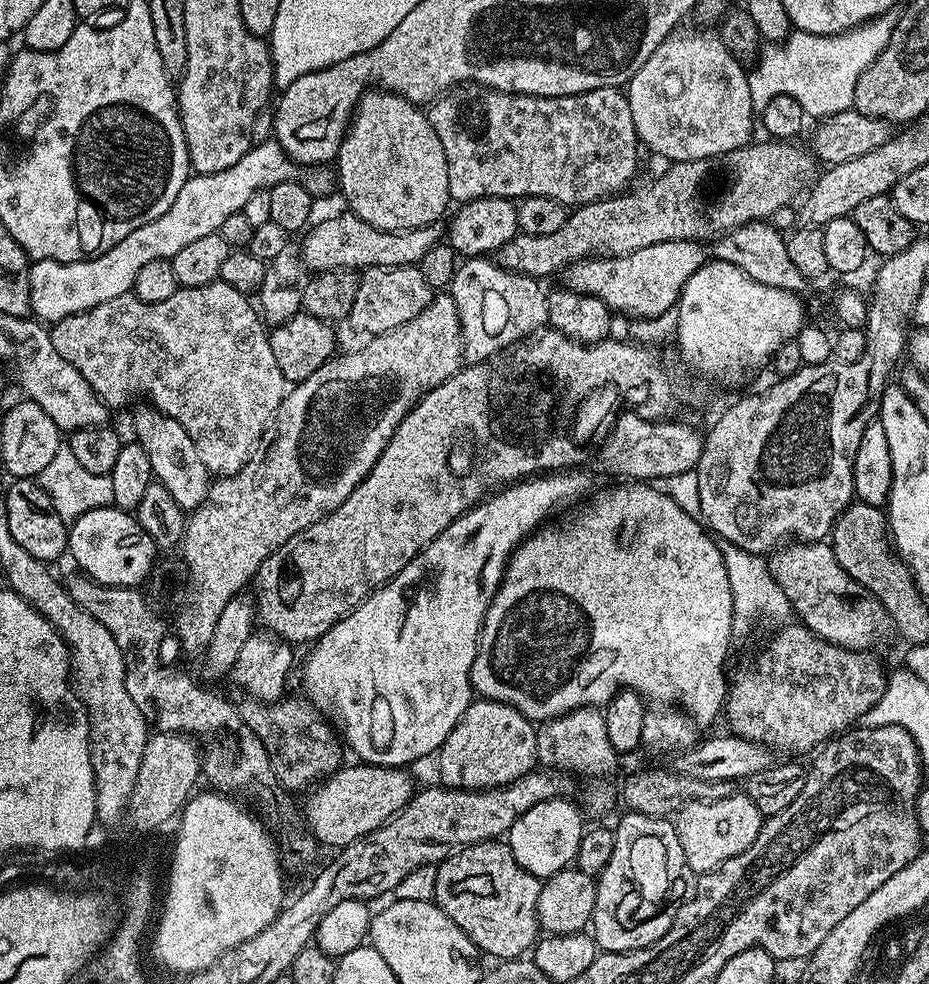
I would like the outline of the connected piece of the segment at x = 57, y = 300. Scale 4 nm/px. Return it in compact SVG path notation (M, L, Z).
M269 138L261 144L253 144L242 158L238 158L238 162L234 162L234 166L226 170L205 176L189 175L182 190L178 190L178 198L170 202L170 210L166 210L166 214L158 214L154 222L138 226L138 230L126 234L126 238L110 246L110 250L78 262L35 261L28 269L31 315L51 326L62 318L88 312L102 302L110 302L110 298L129 295L134 286L134 278L138 278L138 270L142 270L142 266L155 260L171 260L188 243L197 238L206 238L206 234L219 233L222 222L226 222L230 214L243 212L250 194L297 179L296 172L298 165L285 156L275 139Z

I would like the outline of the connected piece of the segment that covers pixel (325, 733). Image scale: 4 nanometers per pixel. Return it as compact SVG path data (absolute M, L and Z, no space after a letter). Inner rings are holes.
M288 699L248 702L248 705L240 708L240 716L244 719L244 725L266 748L266 758L270 758L272 774L276 777L279 787L296 792L299 788L311 789L320 781L327 780L335 772L339 772L342 767L340 761L342 746L338 740L336 742L332 738L333 729L325 723L321 713L307 699Z

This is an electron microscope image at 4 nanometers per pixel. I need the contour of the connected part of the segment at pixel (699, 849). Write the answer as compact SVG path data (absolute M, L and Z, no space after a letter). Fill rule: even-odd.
M733 794L717 800L694 800L685 804L674 816L678 842L682 842L682 854L686 854L690 870L697 874L714 870L722 862L742 854L742 850L758 838L764 822L765 817L760 815L758 806L754 806L746 794Z

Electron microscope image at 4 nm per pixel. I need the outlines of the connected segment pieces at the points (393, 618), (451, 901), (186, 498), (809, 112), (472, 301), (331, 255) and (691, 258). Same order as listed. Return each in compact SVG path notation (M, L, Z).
M560 470L555 474L536 474L531 478L509 483L507 486L493 491L487 498L473 504L467 512L462 513L454 522L450 522L450 526L446 526L446 530L439 532L393 580L387 580L380 588L374 589L353 612L343 616L334 626L330 626L330 630L326 630L326 634L322 634L320 639L307 649L309 652L308 657L304 660L305 693L303 692L303 695L331 721L339 735L340 732L344 735L344 738L342 737L343 743L345 745L348 743L352 747L356 758L366 764L379 764L381 768L404 768L409 766L408 764L414 763L415 760L430 755L431 752L432 755L439 753L440 747L444 745L450 734L450 730L454 730L454 726L458 726L462 714L474 699L472 667L480 642L480 628L484 625L486 610L504 577L504 567L508 564L508 557L524 537L535 532L553 515L551 512L559 504L564 504L567 500L576 502L589 495L588 476L580 471L584 470Z
M494 839L481 844L469 844L459 852L453 852L448 859L441 860L436 873L438 882L435 903L439 904L440 909L476 943L476 947L485 957L496 956L497 961L515 960L523 957L535 945L541 931L536 911L542 880L518 863L507 843Z
M144 406L136 416L135 439L146 450L150 458L150 466L155 483L166 486L174 498L174 502L185 510L194 510L206 498L210 487L210 473L198 458L198 450L194 450L194 442L182 426L174 418L162 414L157 408Z
M895 11L883 12L881 16L875 16L872 20L867 20L865 24L851 28L848 32L839 32L836 36L818 36L792 30L784 41L769 43L768 49L766 47L763 49L762 58L755 61L756 69L753 72L751 69L747 73L753 109L763 110L766 102L770 102L770 98L779 96L794 98L794 102L802 106L805 117L808 118L833 116L853 107L856 102L858 78L862 78L864 71L875 62L878 54L882 54L882 50L890 42L890 34L894 34L896 17Z
M488 258L465 259L457 267L450 285L450 295L458 306L463 355L472 362L485 360L495 352L512 347L528 333L545 327L548 324L548 302L540 284L537 277L511 272Z
M350 211L341 212L341 216L328 216L320 221L317 219L303 233L302 259L313 273L416 266L426 254L426 250L430 250L442 240L441 229L439 232L436 224L411 228L405 232L387 232L373 224L362 222L362 218Z
M675 240L646 246L642 250L631 252L628 256L589 256L587 260L575 260L573 264L563 269L562 284L572 292L581 292L598 298L613 313L621 312L625 318L653 319L676 308L680 292L686 286L687 280L706 261L704 248L703 243L694 240Z

